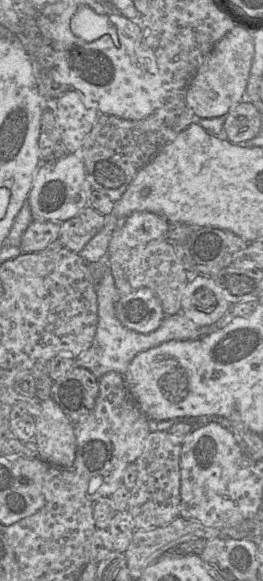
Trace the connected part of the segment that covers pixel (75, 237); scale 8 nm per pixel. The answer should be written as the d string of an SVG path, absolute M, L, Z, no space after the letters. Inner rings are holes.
M87 205L60 226L59 240L64 247L80 253L88 241L104 226L107 216Z

